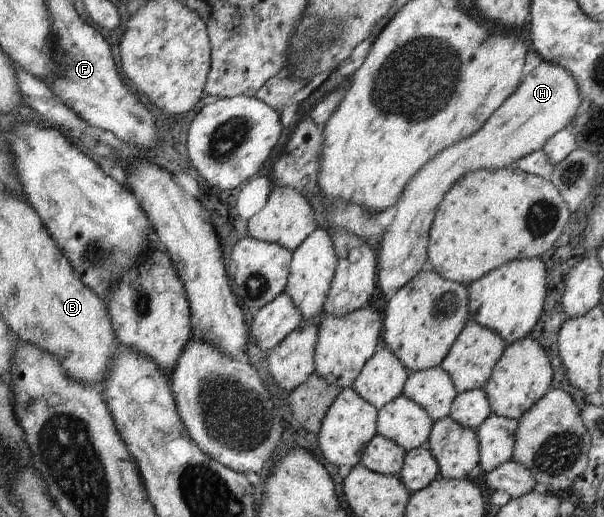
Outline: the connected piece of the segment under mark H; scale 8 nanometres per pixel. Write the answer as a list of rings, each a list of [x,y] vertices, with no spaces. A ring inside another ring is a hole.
[[[539,60],[536,67],[527,74],[524,82],[494,111],[486,124],[478,132],[462,139],[460,142],[446,147],[430,162],[427,162],[405,186],[401,197],[396,203],[396,215],[390,225],[385,228],[380,244],[380,256],[377,262],[377,285],[384,294],[390,295],[406,286],[420,271],[428,266],[427,246],[429,230],[438,210],[438,205],[448,189],[460,178],[469,172],[480,169],[498,170],[510,167],[513,162],[520,160],[530,153],[539,151],[557,132],[575,119],[576,108],[581,101],[581,94],[574,77],[560,65]]]

